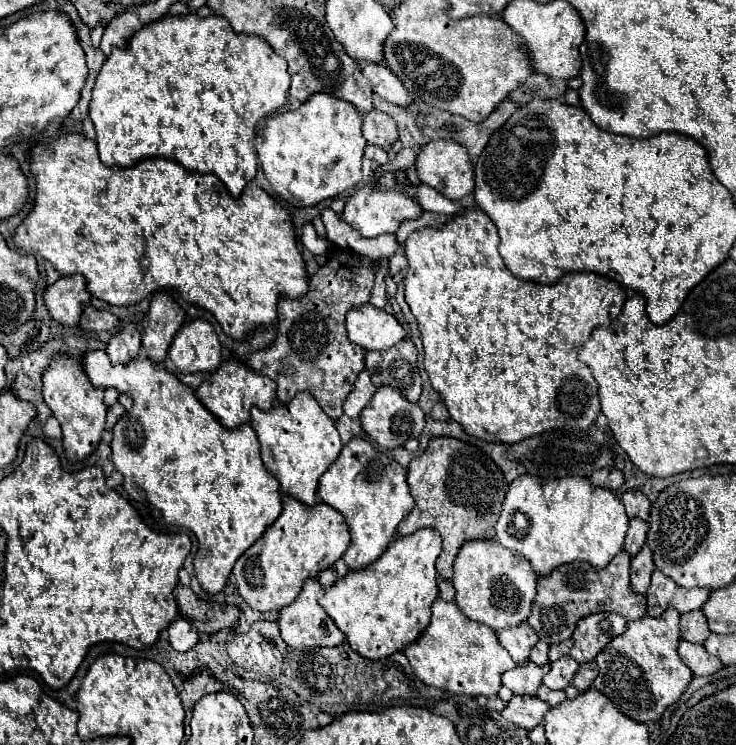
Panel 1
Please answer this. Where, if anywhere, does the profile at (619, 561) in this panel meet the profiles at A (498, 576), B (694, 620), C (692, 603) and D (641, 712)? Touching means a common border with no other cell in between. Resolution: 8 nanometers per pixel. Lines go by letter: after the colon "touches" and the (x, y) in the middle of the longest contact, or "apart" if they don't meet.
A: touches (533, 601)
B: apart
C: touches (645, 605)
D: touches (637, 619)

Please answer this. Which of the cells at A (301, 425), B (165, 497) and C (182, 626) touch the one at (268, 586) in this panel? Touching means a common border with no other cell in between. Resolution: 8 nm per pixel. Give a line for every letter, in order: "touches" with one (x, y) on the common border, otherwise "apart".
A: touches (298, 500)
B: touches (261, 535)
C: apart

